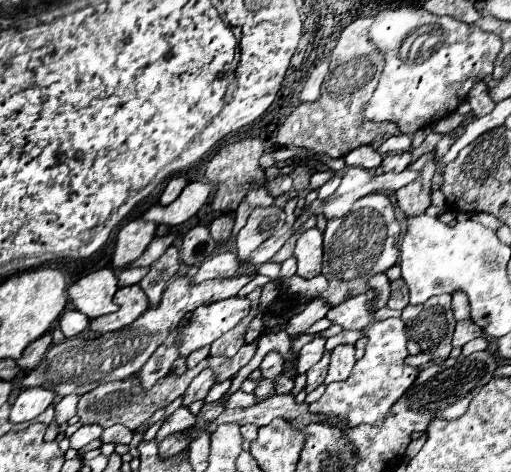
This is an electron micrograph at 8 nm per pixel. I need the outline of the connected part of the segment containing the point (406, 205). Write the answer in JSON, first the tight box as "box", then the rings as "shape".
{"box":[396,161,436,217],"shape":[[[428,161],[428,163],[422,167],[420,175],[418,175],[412,183],[408,183],[408,185],[404,185],[402,189],[396,191],[398,207],[400,207],[408,217],[420,215],[420,213],[424,213],[424,211],[430,207],[430,193],[432,193],[432,189],[430,189],[430,179],[432,179],[432,175],[434,175],[434,169],[436,169],[434,161]]]}

